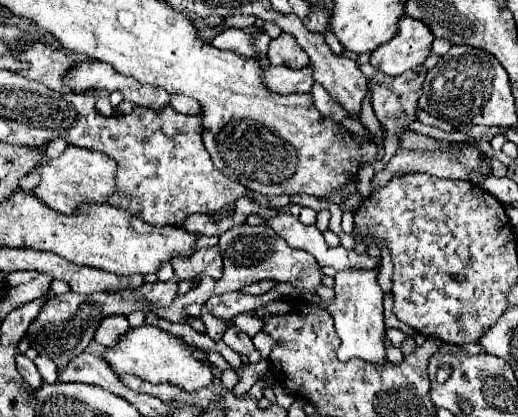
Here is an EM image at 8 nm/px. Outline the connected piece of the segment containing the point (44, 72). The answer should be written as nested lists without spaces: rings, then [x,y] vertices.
[[[36,42],[30,50],[16,54],[16,58],[18,60],[22,58],[24,62],[30,64],[28,70],[20,72],[22,76],[38,80],[38,82],[46,84],[50,90],[58,90],[64,94],[70,92],[70,90],[66,90],[66,86],[62,86],[62,74],[66,74],[66,70],[70,70],[70,66],[76,64],[68,52],[58,50],[50,44]]]

